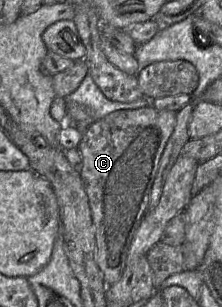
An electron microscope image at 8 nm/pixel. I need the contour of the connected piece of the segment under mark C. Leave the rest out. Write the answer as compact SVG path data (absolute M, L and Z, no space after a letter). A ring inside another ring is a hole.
M148 105L145 107L137 108L137 109L131 109L131 110L124 109L124 110L118 110L118 111L112 112L104 116L103 118L94 121L86 129L83 130L82 138L78 145L78 150L82 158L82 169L79 173L82 178L86 193L89 198L89 206L91 208L92 221L94 224L95 241L96 241L95 259L96 259L96 263L98 267L100 268L103 274L104 280L107 285L112 285L113 283L115 283L120 278L122 271L124 270L126 266L128 251L129 251L131 242L133 240L135 232L138 229L143 217L147 213L148 205L150 202L150 193L152 190L152 185L154 183L154 180L156 178L156 175L159 169L160 160L163 155L163 151L174 130L175 124L176 124L176 112L175 111L160 110L160 109L155 108L152 105Z

